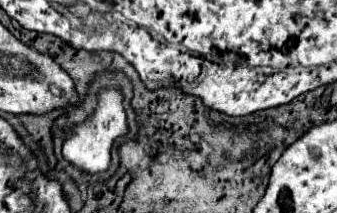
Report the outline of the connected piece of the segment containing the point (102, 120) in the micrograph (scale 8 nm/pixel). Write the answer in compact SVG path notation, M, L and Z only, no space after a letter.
M102 90L102 100L98 112L84 122L80 128L74 132L68 132L66 142L64 142L64 158L76 164L84 172L104 172L110 166L110 146L118 136L124 136L128 132L126 124L126 114L122 106L122 94L120 90Z

